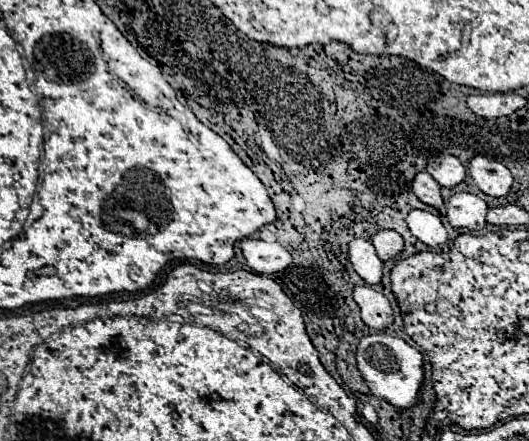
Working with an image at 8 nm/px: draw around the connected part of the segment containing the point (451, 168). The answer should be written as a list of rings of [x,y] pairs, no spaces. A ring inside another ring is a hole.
[[[451,154],[433,156],[427,162],[427,172],[439,182],[439,186],[447,186],[447,188],[457,186],[467,174],[461,160],[457,156],[451,156]]]

